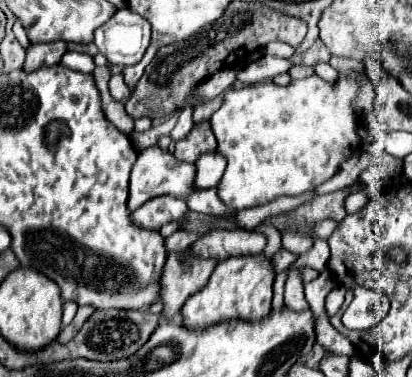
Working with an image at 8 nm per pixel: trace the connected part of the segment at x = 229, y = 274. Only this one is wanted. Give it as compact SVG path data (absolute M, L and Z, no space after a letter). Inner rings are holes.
M261 255L251 257L231 257L225 261L219 261L215 271L211 273L209 283L193 293L183 309L183 327L191 331L207 329L213 323L231 321L231 319L243 319L243 321L263 321L265 315L271 313L271 297L273 297L273 269L267 259Z

